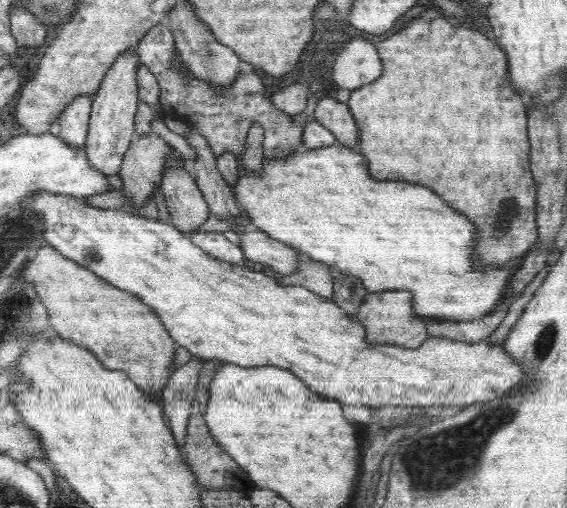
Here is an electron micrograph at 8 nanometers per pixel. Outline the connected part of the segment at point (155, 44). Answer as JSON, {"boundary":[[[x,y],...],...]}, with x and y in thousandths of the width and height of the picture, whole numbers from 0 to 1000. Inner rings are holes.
{"boundary":[[[293,43],[266,53],[252,77],[245,81],[242,110],[273,148],[282,173],[282,207],[296,230],[333,230],[346,254],[363,274],[374,301],[384,311],[393,301],[409,301],[425,309],[432,297],[436,262],[446,242],[457,242],[469,254],[469,301],[473,313],[499,313],[510,301],[533,293],[534,254],[529,244],[517,242],[506,222],[485,215],[480,195],[467,191],[467,167],[453,144],[432,144],[418,163],[404,173],[374,171],[369,163],[349,156],[335,140],[309,132],[310,85],[303,61]]]}

